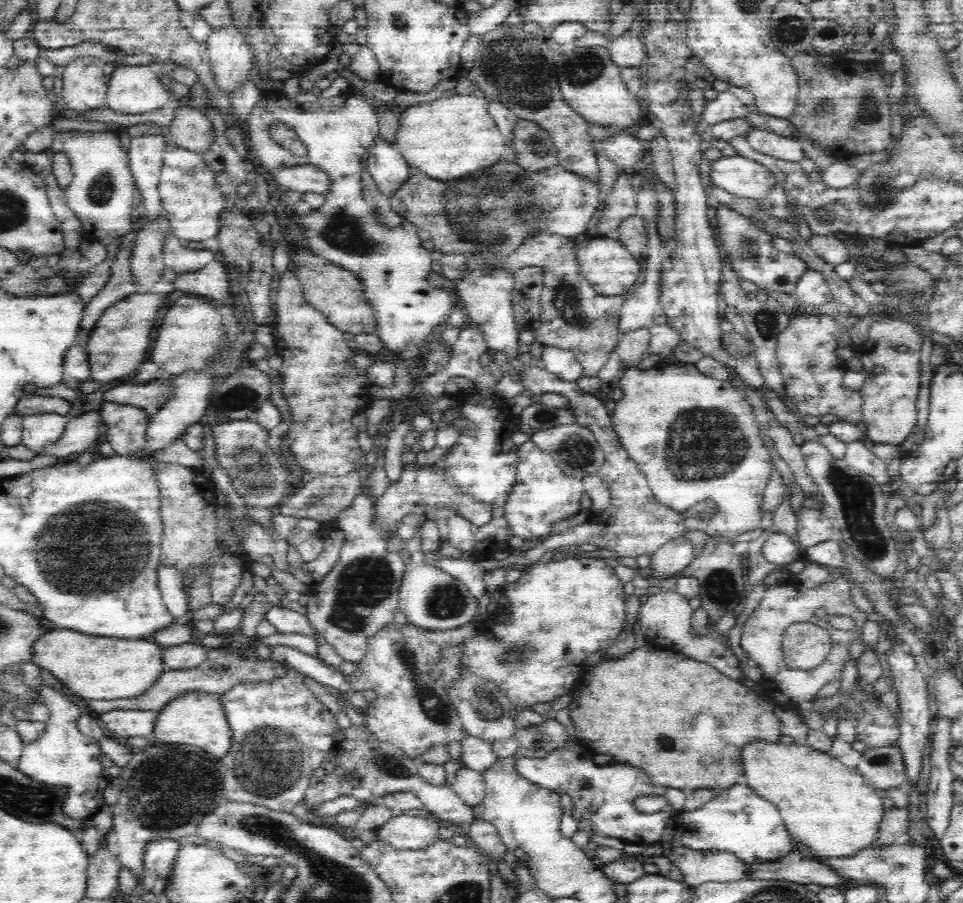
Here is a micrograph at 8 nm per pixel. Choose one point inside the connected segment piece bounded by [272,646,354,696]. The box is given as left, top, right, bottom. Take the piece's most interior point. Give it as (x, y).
(309, 667)

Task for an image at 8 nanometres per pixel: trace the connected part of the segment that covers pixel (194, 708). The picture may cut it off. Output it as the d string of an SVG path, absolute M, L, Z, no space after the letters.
M188 692L168 702L168 706L162 706L154 724L152 738L156 738L156 742L172 746L196 746L198 750L212 754L216 760L226 758L232 748L232 732L224 706L218 696L210 696L204 692Z

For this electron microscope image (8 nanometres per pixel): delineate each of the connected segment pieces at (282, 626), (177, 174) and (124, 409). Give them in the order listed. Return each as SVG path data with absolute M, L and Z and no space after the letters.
M272 608L270 612L266 612L266 620L276 628L276 632L280 634L306 634L314 640L320 638L320 634L316 632L316 628L312 628L308 616L304 614L304 610L296 610L296 608Z
M170 144L164 152L164 166L160 172L160 200L168 216L168 232L178 238L180 246L190 242L204 242L218 238L222 214L228 210L226 198L220 194L216 174L206 166L202 154L194 154Z
M106 402L100 408L100 420L108 426L108 442L116 456L132 456L144 448L146 428L152 414L138 406Z

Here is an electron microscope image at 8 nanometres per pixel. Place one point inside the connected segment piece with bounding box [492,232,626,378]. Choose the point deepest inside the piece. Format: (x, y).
(574, 317)

